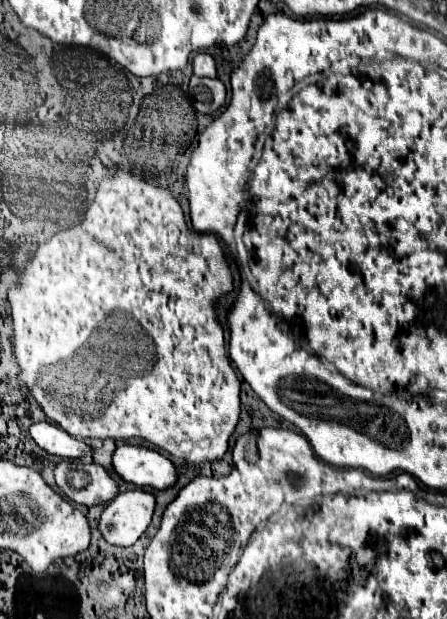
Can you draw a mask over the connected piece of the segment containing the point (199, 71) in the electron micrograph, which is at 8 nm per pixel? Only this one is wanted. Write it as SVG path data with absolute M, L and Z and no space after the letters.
M199 53L193 59L193 73L199 77L215 77L215 61L207 53Z

